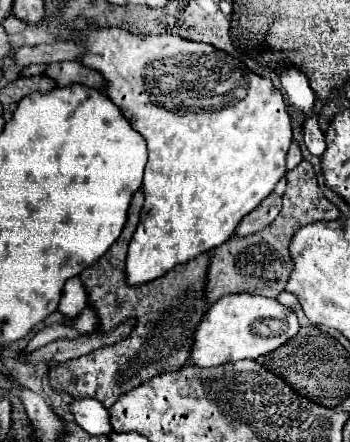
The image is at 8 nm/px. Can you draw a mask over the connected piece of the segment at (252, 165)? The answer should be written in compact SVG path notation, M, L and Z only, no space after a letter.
M76 20L72 24L72 28L74 28L74 40L80 40L82 44L86 44L86 54L80 60L88 68L94 68L94 70L104 74L104 78L108 80L106 94L110 96L110 100L114 104L118 104L122 108L124 116L130 120L134 130L138 130L148 142L148 164L146 164L146 174L144 174L144 182L142 182L142 192L146 196L146 202L144 202L144 208L140 214L140 224L138 224L132 240L130 240L128 256L126 256L128 284L132 284L132 286L144 284L144 282L150 282L150 280L164 276L174 266L184 264L184 262L192 260L194 256L208 252L210 248L216 248L218 244L228 240L234 234L238 222L248 212L252 212L266 196L270 196L274 192L274 186L280 182L280 178L286 172L286 154L288 154L288 148L292 144L292 122L290 122L282 92L278 88L274 88L274 84L268 76L258 76L256 72L248 70L240 60L226 54L224 50L214 48L212 44L190 42L190 40L184 40L184 38L172 36L172 34L136 36L136 34L122 30L122 28L90 28L84 20Z

